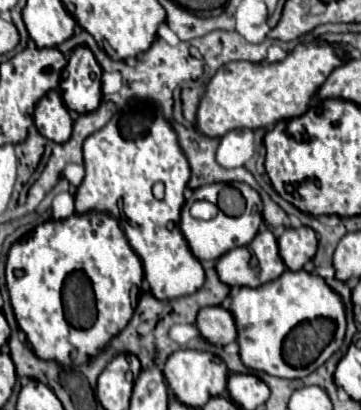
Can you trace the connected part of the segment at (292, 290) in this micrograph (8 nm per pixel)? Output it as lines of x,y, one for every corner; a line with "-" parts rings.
285,270
281,278
277,278
275,282
267,282
267,286
259,286
259,288
243,286
235,290
235,294
231,296
229,312
233,314
237,326
237,344
239,344
241,362
253,372
265,372
277,378
293,380
293,378
303,378
303,374
307,374
307,370
291,370
291,366
287,366
283,358
279,358
279,346
283,344
283,338
297,324
317,318
325,318
333,322
333,338
327,350
323,350
323,358
329,358
335,350
339,350
345,336
343,302
339,302
339,296
323,282
323,278
315,278
305,270
299,272

